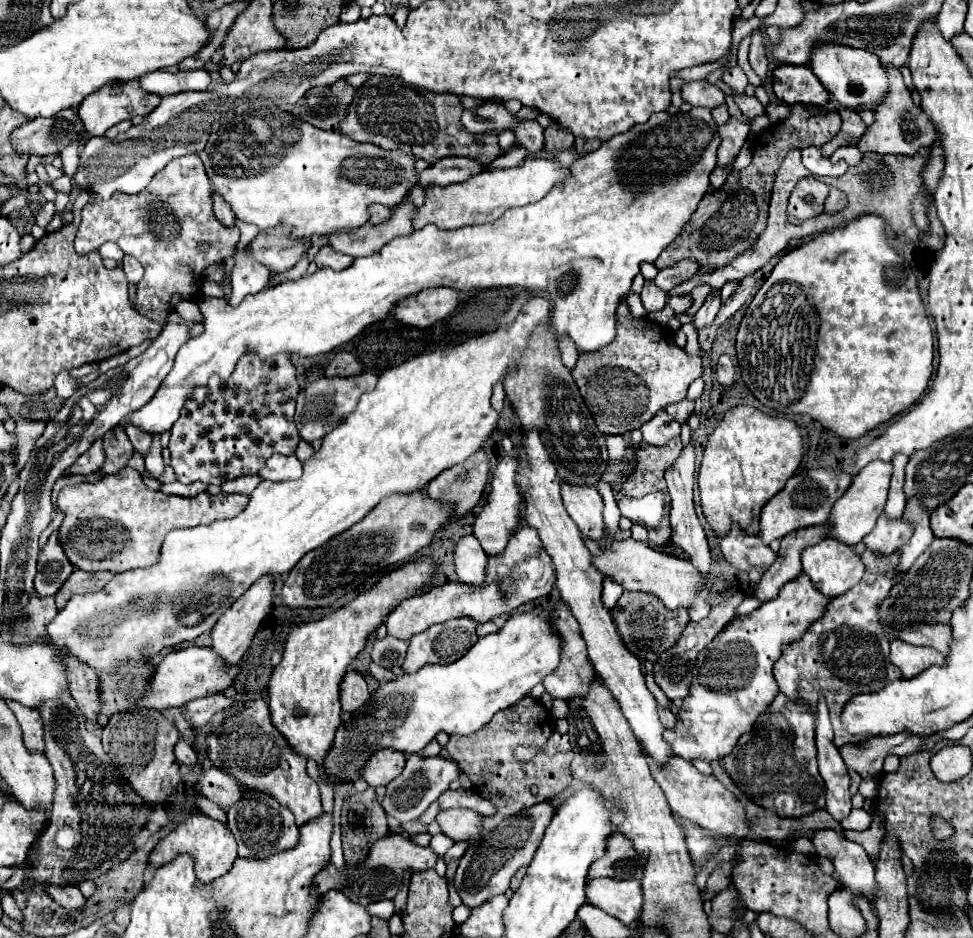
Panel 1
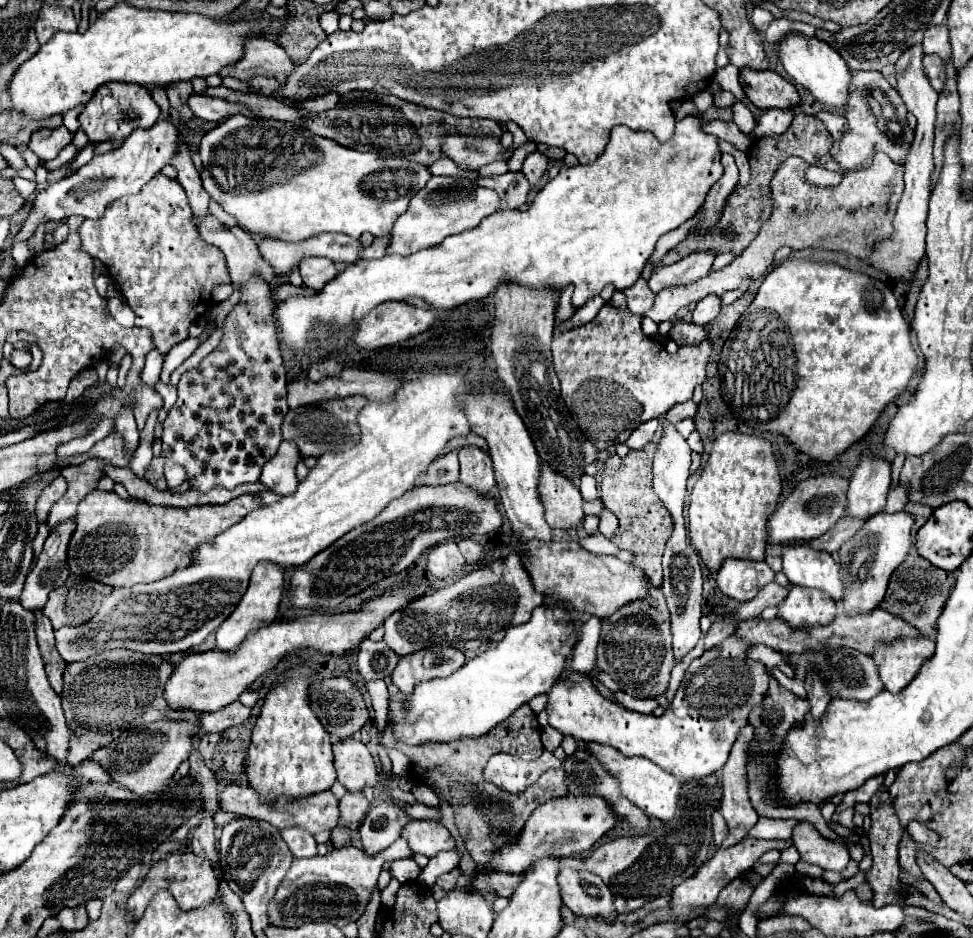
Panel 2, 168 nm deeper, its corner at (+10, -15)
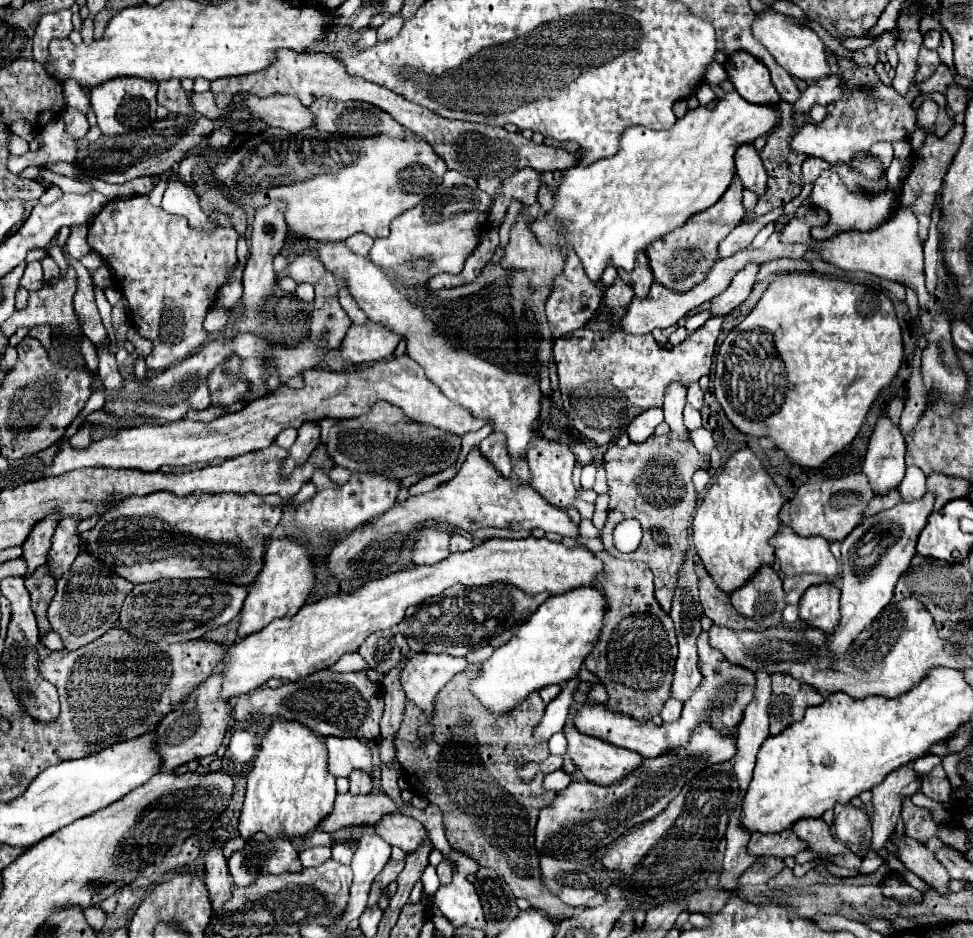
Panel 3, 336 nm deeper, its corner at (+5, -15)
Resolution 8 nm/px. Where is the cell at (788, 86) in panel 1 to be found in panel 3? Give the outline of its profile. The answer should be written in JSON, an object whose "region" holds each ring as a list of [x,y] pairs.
{"region":[[[739,50],[725,60],[723,68],[727,72],[727,78],[739,92],[739,96],[743,96],[747,102],[753,102],[753,104],[779,102],[779,94],[771,84],[767,66],[755,56]]]}

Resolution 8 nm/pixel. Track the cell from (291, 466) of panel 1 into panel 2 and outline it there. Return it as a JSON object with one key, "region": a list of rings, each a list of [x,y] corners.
{"region":[[[284,440],[276,452],[276,456],[262,468],[262,476],[260,482],[274,494],[278,496],[288,496],[296,492],[298,486],[298,478],[294,474],[294,468],[300,460],[300,452],[298,448],[294,448],[296,444],[288,444],[288,440]]]}

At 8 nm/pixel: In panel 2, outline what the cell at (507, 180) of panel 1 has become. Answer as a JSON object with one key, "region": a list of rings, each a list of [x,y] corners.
{"region":[[[432,176],[428,184],[412,196],[408,210],[394,222],[392,248],[396,254],[408,256],[416,250],[440,244],[446,236],[476,228],[482,218],[494,212],[500,212],[500,198],[494,190],[480,188],[476,182],[466,178]]]}

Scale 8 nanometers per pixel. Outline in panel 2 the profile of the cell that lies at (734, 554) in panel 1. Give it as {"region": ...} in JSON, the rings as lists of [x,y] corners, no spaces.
{"region":[[[728,558],[724,560],[722,568],[716,572],[718,588],[738,600],[750,600],[756,596],[756,592],[774,580],[774,570],[766,562],[754,562],[754,560],[740,560],[740,558]]]}

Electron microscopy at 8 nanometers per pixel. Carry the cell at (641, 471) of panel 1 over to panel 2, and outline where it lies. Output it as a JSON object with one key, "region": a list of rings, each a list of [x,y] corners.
{"region":[[[650,442],[642,450],[630,450],[628,456],[610,456],[604,464],[600,498],[604,506],[620,520],[620,530],[612,538],[618,548],[632,550],[636,554],[634,564],[646,572],[652,586],[662,584],[662,566],[660,558],[664,552],[664,544],[672,532],[672,518],[658,496],[652,490],[652,460],[656,454],[656,444]]]}

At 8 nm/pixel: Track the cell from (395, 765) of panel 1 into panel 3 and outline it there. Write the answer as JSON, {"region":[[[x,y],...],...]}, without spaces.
{"region":[[[329,736],[325,740],[325,746],[329,752],[327,768],[335,778],[339,778],[339,776],[347,778],[357,768],[371,774],[371,770],[373,770],[371,750],[363,742],[359,742],[355,738]]]}

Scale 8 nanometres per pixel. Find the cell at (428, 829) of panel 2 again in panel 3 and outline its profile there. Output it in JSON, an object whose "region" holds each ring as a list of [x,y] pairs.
{"region":[[[391,812],[391,816],[383,816],[383,820],[377,820],[377,824],[373,828],[391,846],[399,846],[407,854],[415,852],[417,846],[425,838],[429,838],[427,830],[415,818],[407,818],[399,812]]]}

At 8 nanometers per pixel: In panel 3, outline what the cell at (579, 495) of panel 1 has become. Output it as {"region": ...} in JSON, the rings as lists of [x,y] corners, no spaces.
{"region":[[[535,436],[535,440],[527,446],[527,462],[529,462],[529,470],[533,474],[531,486],[551,504],[559,506],[559,508],[567,508],[573,504],[577,490],[571,482],[571,474],[575,468],[575,454],[571,452],[571,448],[567,444],[561,442],[551,442],[543,436]]]}

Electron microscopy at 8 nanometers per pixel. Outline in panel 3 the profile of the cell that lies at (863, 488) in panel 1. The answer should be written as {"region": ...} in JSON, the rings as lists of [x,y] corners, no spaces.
{"region":[[[885,414],[877,420],[877,426],[869,438],[869,448],[863,462],[863,472],[867,474],[873,490],[883,494],[897,488],[905,476],[905,438],[897,424],[893,424]]]}

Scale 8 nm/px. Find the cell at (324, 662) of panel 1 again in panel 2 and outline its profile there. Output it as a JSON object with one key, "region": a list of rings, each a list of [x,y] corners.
{"region":[[[296,666],[290,668],[282,682],[274,684],[270,692],[264,698],[262,712],[258,716],[258,722],[252,730],[252,742],[248,746],[248,784],[254,786],[258,792],[262,792],[268,800],[278,798],[280,794],[288,798],[300,798],[312,792],[328,790],[334,780],[334,754],[332,754],[332,742],[330,734],[322,728],[322,722],[314,716],[314,710],[308,702],[308,688],[312,684],[312,670],[308,666]]]}

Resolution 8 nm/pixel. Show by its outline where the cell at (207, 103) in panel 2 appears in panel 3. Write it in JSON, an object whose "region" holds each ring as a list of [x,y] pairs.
{"region":[[[247,96],[247,100],[243,100],[239,108],[249,108],[249,112],[253,116],[259,116],[265,124],[273,128],[283,128],[293,134],[315,126],[315,116],[311,116],[309,106],[299,104],[299,100],[291,96]]]}

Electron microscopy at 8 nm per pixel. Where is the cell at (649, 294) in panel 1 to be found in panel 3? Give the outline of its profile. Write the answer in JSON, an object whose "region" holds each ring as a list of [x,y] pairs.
{"region":[[[639,252],[637,260],[635,260],[635,268],[631,270],[629,274],[629,284],[633,286],[635,290],[635,296],[647,296],[651,284],[653,284],[653,274],[651,274],[651,268],[647,264],[647,256],[645,252]]]}

